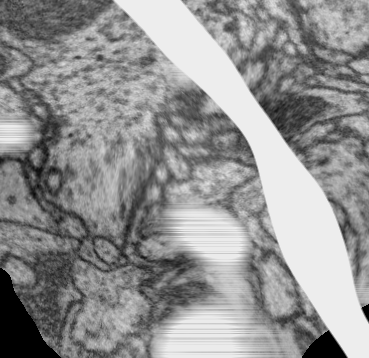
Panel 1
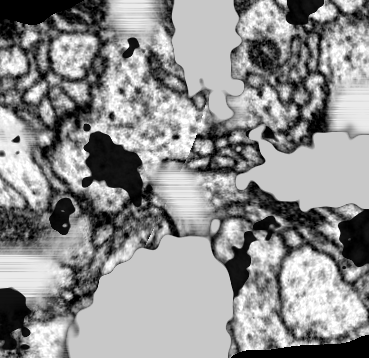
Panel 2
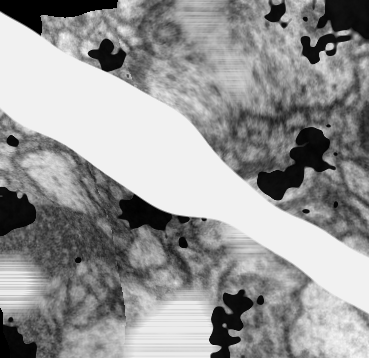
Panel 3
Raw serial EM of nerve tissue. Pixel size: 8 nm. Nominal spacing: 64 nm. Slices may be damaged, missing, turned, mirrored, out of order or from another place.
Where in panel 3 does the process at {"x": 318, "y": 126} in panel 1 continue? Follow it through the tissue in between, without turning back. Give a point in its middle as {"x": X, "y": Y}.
{"x": 320, "y": 210}

